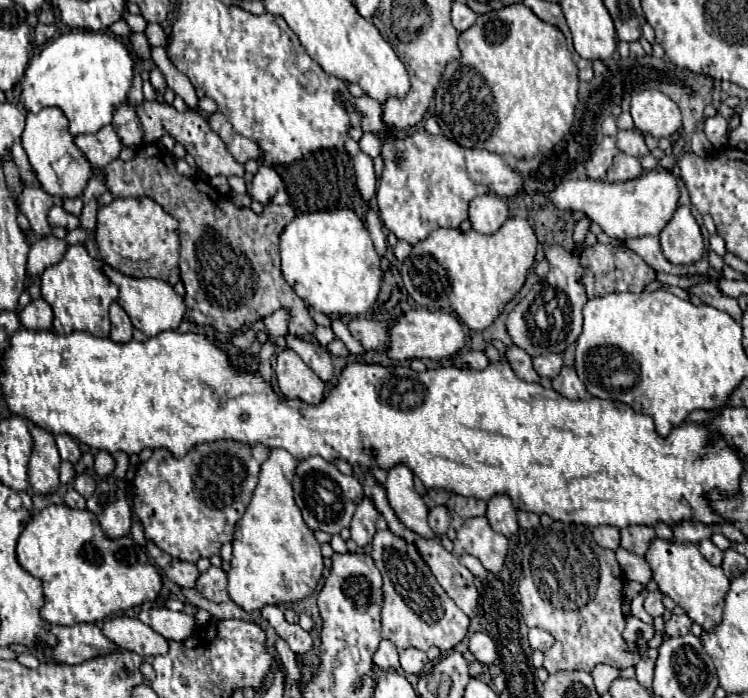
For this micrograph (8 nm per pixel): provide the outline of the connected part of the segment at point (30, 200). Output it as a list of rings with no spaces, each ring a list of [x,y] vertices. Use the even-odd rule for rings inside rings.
[[[22,183],[22,193],[18,195],[18,211],[28,217],[30,227],[38,237],[50,235],[48,211],[54,205],[54,201],[56,199],[44,189],[34,187],[30,183]]]

